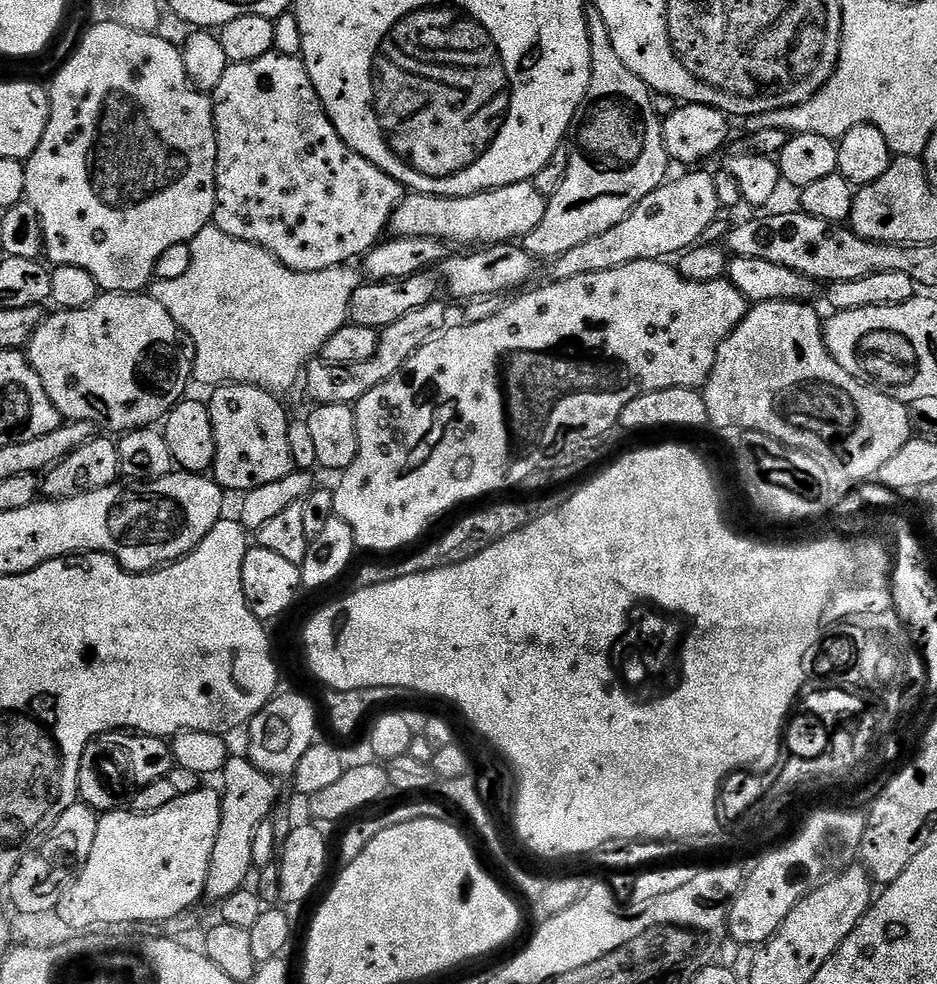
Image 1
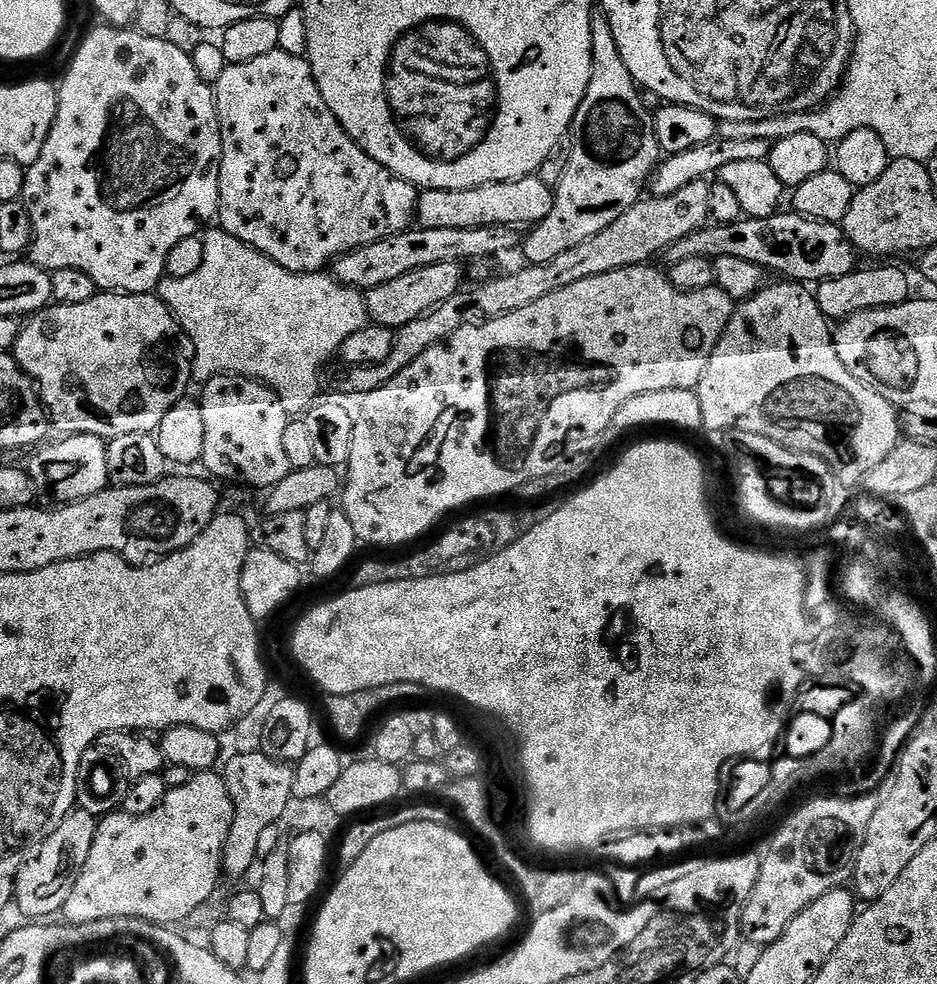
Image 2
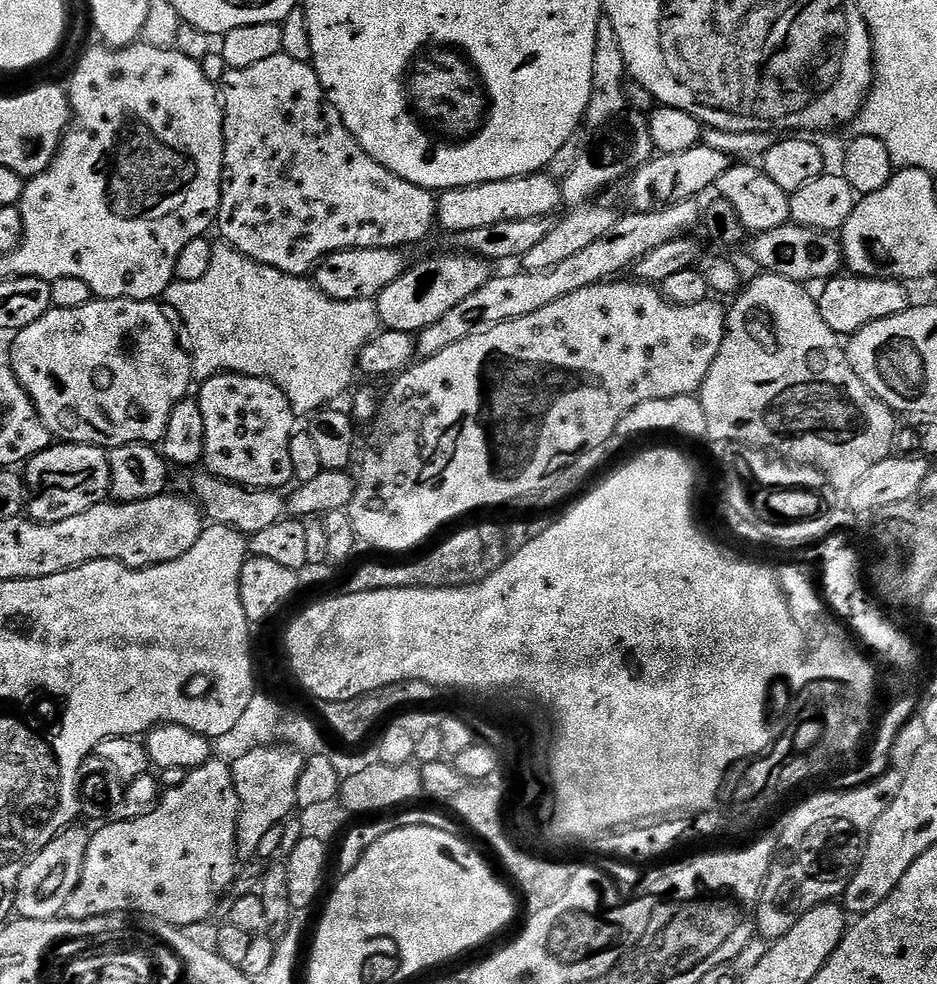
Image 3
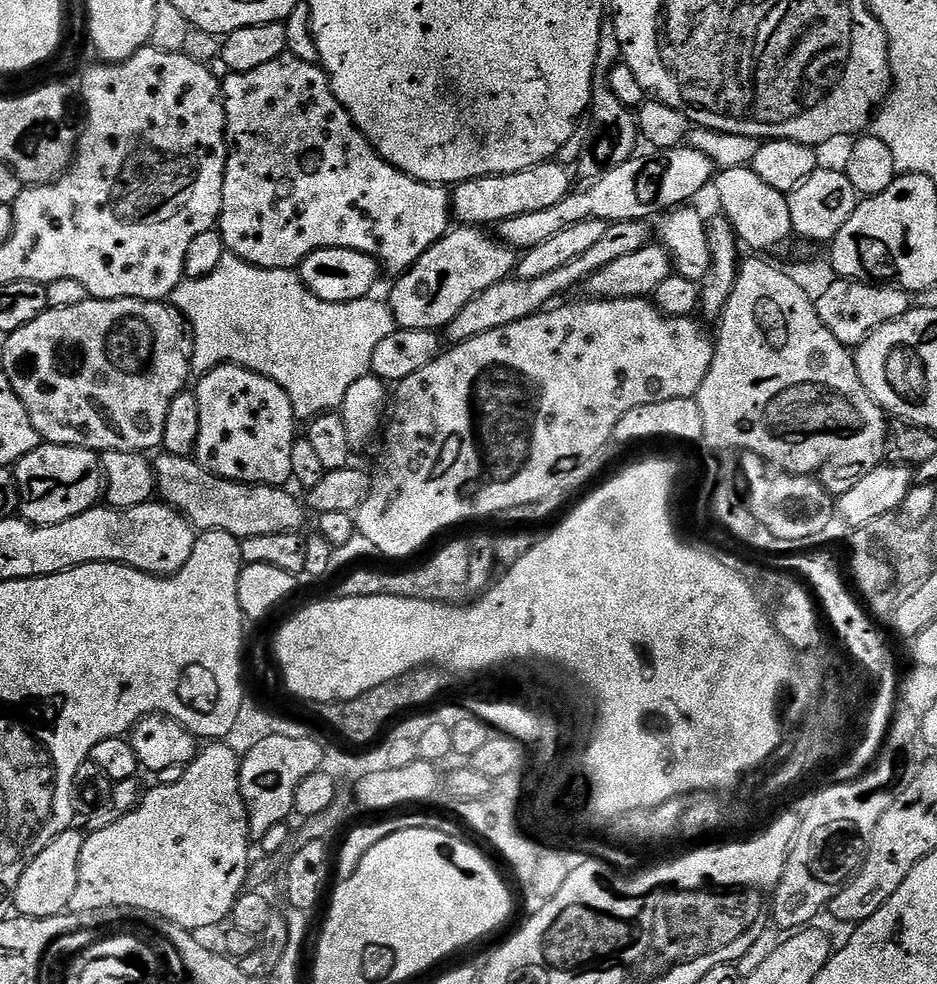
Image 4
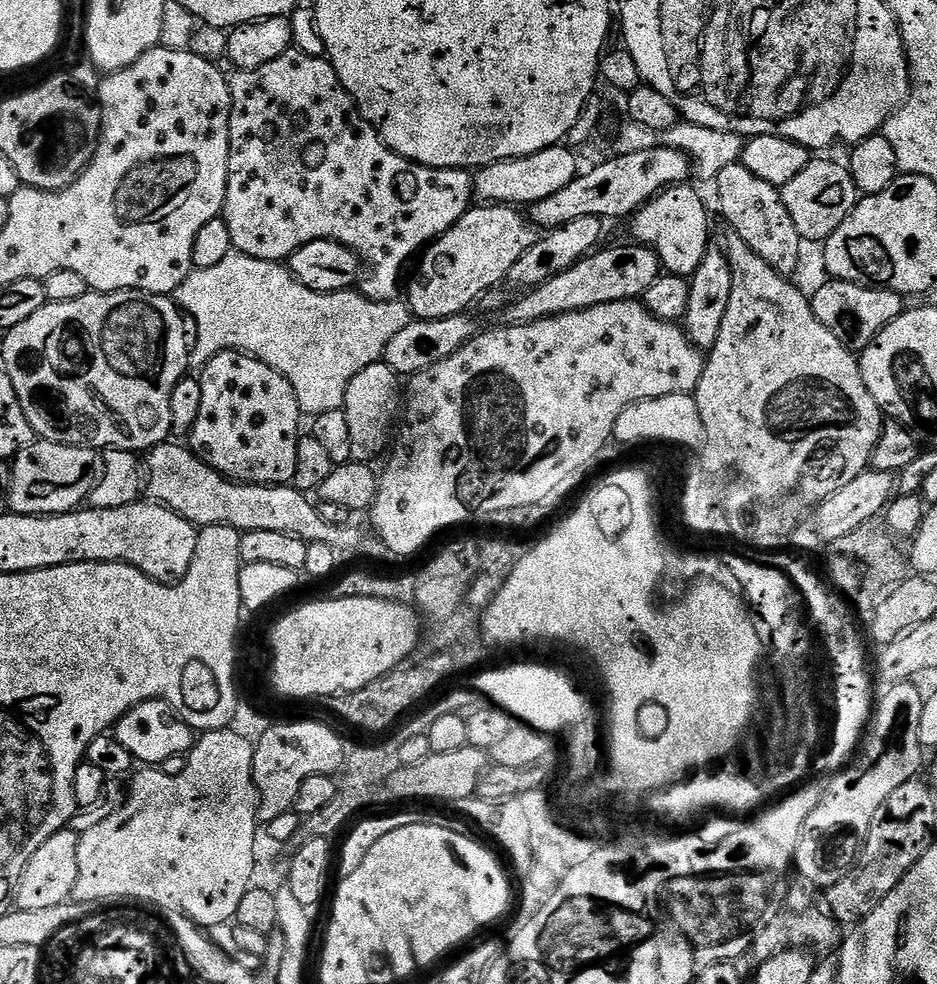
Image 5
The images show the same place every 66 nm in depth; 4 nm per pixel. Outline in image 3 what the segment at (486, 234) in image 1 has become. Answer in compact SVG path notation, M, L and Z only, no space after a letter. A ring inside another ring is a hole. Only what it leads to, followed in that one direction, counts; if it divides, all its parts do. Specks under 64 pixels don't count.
M543 171L532 172L528 176L515 176L498 182L471 184L465 188L445 188L436 196L436 224L444 227L448 234L496 222L538 219L551 217L551 212L562 204L562 188L557 177Z

